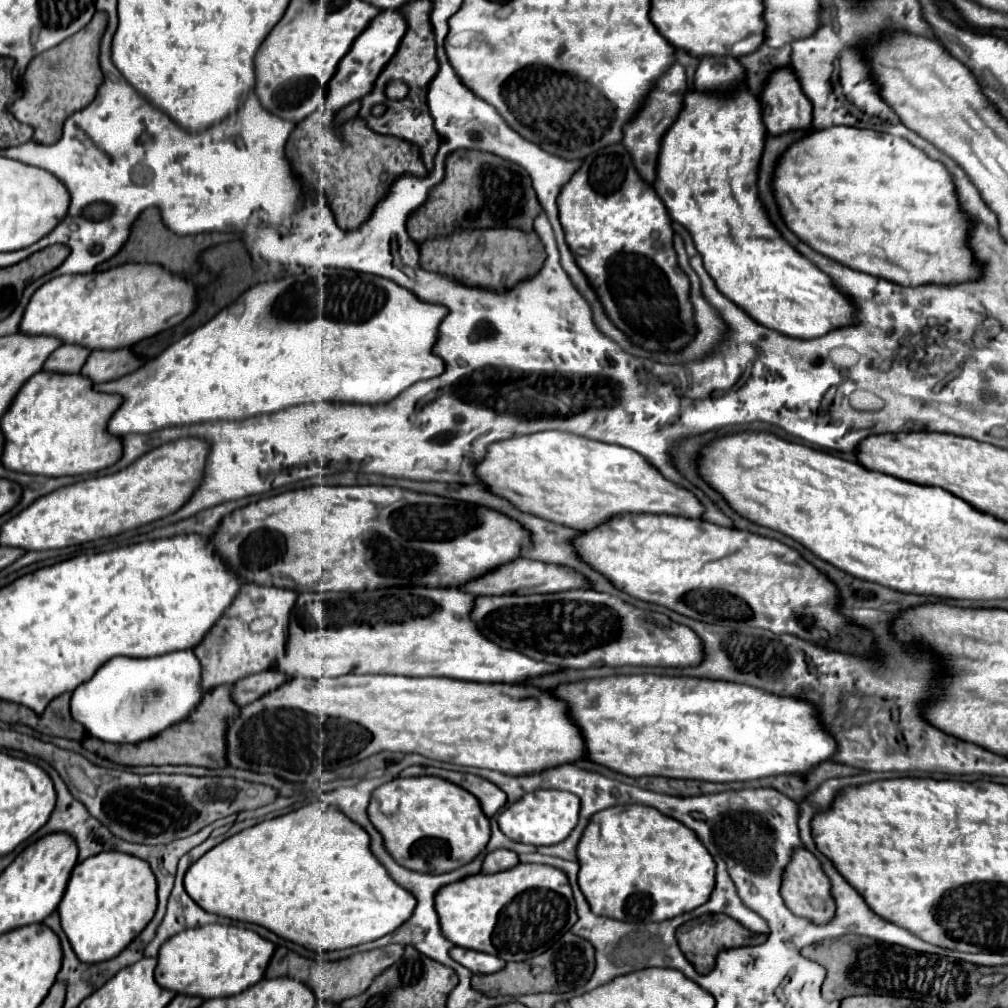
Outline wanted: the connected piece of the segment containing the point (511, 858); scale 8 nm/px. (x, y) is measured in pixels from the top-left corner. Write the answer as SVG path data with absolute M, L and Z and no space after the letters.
M493 850L485 856L483 860L483 874L493 874L493 872L501 872L501 870L509 870L515 864L519 864L519 858L513 850Z

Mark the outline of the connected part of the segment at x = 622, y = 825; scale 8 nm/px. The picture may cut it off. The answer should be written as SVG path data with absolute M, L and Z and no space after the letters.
M623 804L591 816L579 844L579 888L599 916L663 922L709 900L715 862L693 830L643 804Z

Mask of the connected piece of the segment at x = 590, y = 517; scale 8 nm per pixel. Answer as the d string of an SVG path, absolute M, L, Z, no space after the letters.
M551 430L551 432L537 432L529 436L517 436L517 438L493 442L485 458L477 464L475 476L491 494L509 500L517 510L573 528L573 530L595 528L603 520L621 512L673 514L673 516L687 516L687 518L701 518L703 514L701 502L691 492L665 480L637 452L615 446L615 444L589 440L577 434L569 434L569 432Z

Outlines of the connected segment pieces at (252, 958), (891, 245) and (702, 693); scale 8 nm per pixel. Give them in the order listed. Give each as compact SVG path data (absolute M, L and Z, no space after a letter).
M209 924L185 930L161 946L157 956L155 982L175 994L199 996L205 1000L227 998L243 992L263 978L273 950L275 946L269 940L263 940L259 934L245 928Z
M831 126L831 128L823 128L823 130L811 130L805 136L801 136L799 140L795 140L777 160L775 168L773 168L773 180L771 180L771 188L773 188L773 198L779 206L779 212L787 224L787 228L805 244L809 244L813 250L821 252L823 256L837 260L839 264L845 264L849 268L855 268L859 272L871 274L871 276L881 276L885 280L897 282L897 284L905 284L905 286L921 286L921 284L955 284L955 282L965 282L965 280L973 280L977 278L979 270L977 264L973 260L973 252L969 250L969 246L965 244L965 216L961 216L961 212L957 212L957 198L955 198L955 188L953 182L949 178L947 168L937 162L931 160L925 152L921 152L919 148L915 148L911 142L891 136L891 134L883 134L883 132L875 132L875 130L867 130L867 128L855 128L855 126Z
M617 674L617 676L605 676L605 678L589 678L589 680L577 680L577 682L565 682L551 690L551 694L557 700L563 700L569 708L569 718L577 724L581 730L581 736L585 738L585 760L591 760L599 766L605 766L613 772L639 778L639 776L665 776L665 778L691 778L691 780L707 780L707 782L747 782L757 780L765 776L777 776L777 774L793 774L793 772L807 772L809 768L819 766L821 762L829 760L833 756L833 750L837 750L837 744L833 744L833 738L817 724L817 716L813 716L813 708L805 704L803 700L793 700L785 696L773 696L769 692L761 692L757 688L741 686L735 682L725 680L711 680L703 676L657 676L657 674Z

